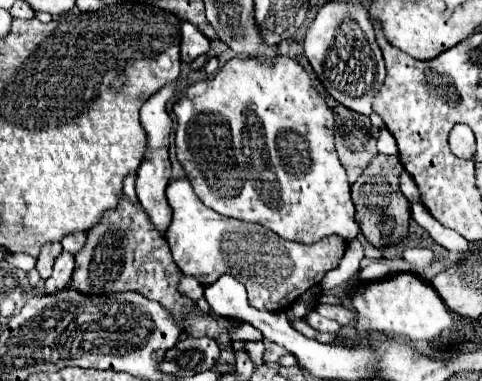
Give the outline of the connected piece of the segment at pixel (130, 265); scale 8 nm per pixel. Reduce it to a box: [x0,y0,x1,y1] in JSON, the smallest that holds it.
[68,194,236,346]

